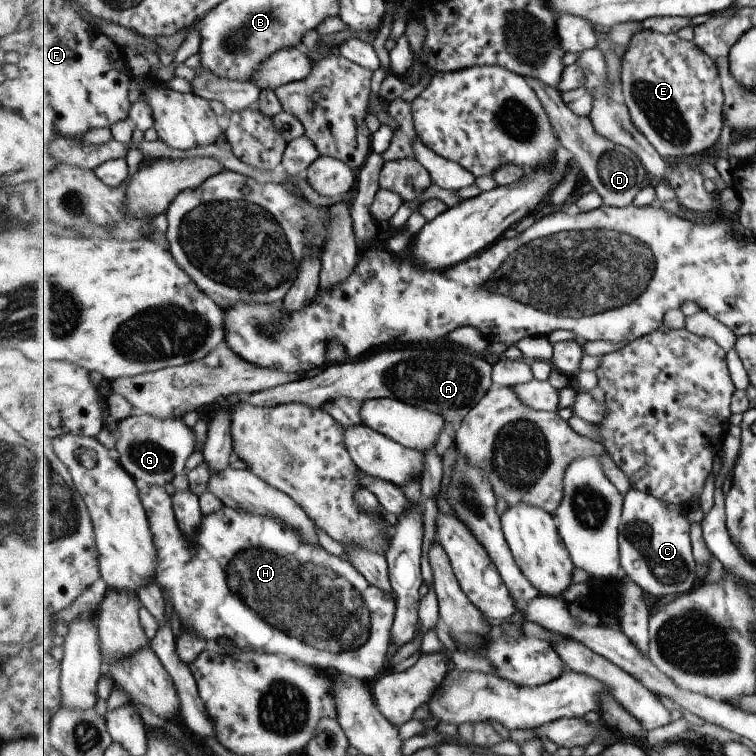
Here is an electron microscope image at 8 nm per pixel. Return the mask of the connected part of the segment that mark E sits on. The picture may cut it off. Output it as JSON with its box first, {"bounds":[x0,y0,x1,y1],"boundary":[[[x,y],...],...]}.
{"bounds":[620,29,726,161],"boundary":[[[644,29],[632,37],[626,55],[621,60],[620,83],[625,103],[630,109],[629,114],[637,129],[663,158],[675,161],[700,157],[705,155],[705,150],[715,146],[726,120],[726,97],[719,66],[715,66],[713,58],[703,53],[693,41],[681,40],[677,33],[665,35]]]}

